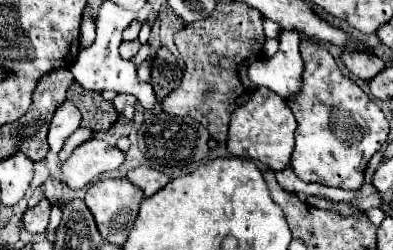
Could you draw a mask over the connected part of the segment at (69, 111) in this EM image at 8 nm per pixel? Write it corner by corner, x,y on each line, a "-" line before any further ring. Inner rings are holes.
64,102
62,106
58,106
48,130
48,144
54,154
62,150
68,136
80,126
80,120
82,120
80,110
72,102

